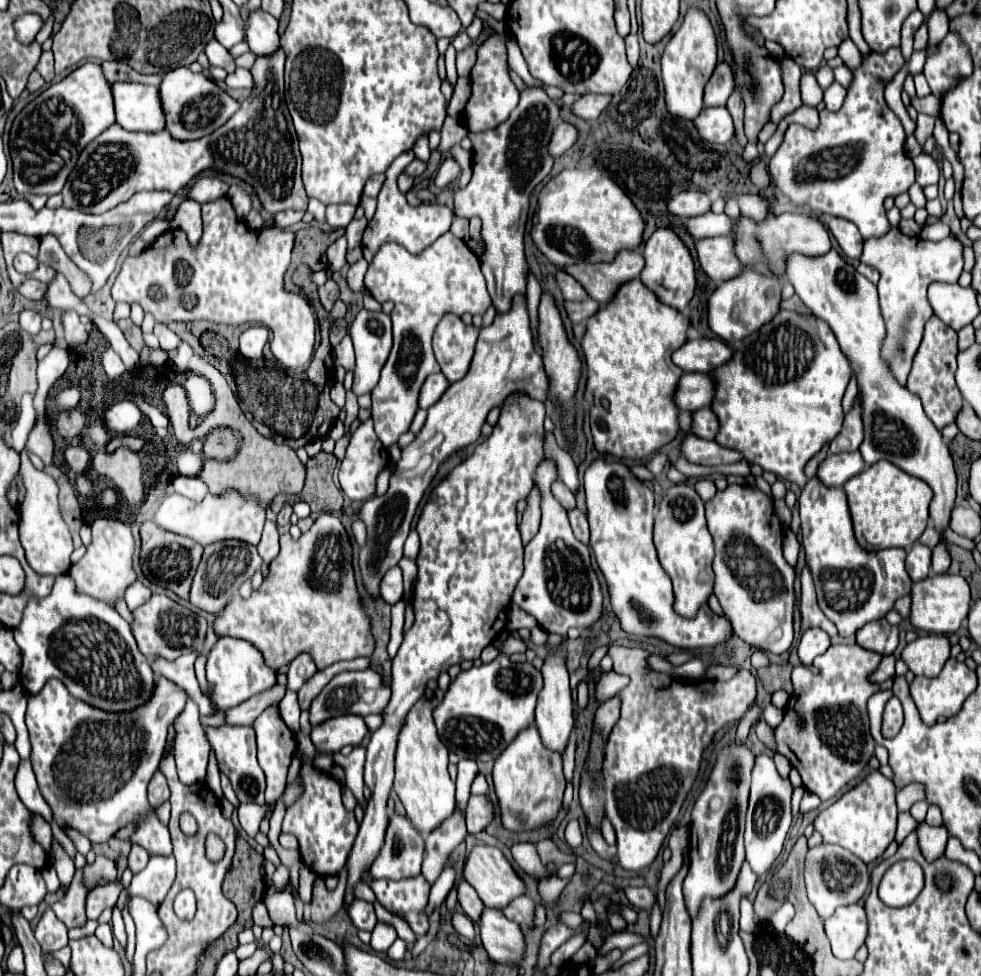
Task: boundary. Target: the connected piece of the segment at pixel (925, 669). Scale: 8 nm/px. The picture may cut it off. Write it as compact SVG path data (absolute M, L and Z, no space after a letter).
M924 635L914 639L902 651L902 659L914 675L936 677L950 657L950 641L946 635Z

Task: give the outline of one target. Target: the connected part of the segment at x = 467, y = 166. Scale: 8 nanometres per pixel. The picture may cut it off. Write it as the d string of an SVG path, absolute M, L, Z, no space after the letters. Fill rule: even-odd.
M460 145L452 147L449 152L452 158L456 160L456 162L460 163L460 167L462 167L462 173L460 173L460 187L466 187L472 176L471 152L462 151Z

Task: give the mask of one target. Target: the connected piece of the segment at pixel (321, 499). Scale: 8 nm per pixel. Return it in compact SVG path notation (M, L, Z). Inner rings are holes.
M320 451L306 463L305 485L294 497L276 497L272 503L272 511L278 511L284 503L306 501L312 511L326 511L338 513L342 509L342 491L333 482L333 472L337 465L337 458L333 453Z

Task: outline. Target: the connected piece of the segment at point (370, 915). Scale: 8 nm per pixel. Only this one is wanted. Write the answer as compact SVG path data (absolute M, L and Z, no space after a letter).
M366 901L350 903L346 913L348 913L352 925L360 931L372 931L376 925L376 913L374 913L372 903L366 903Z

